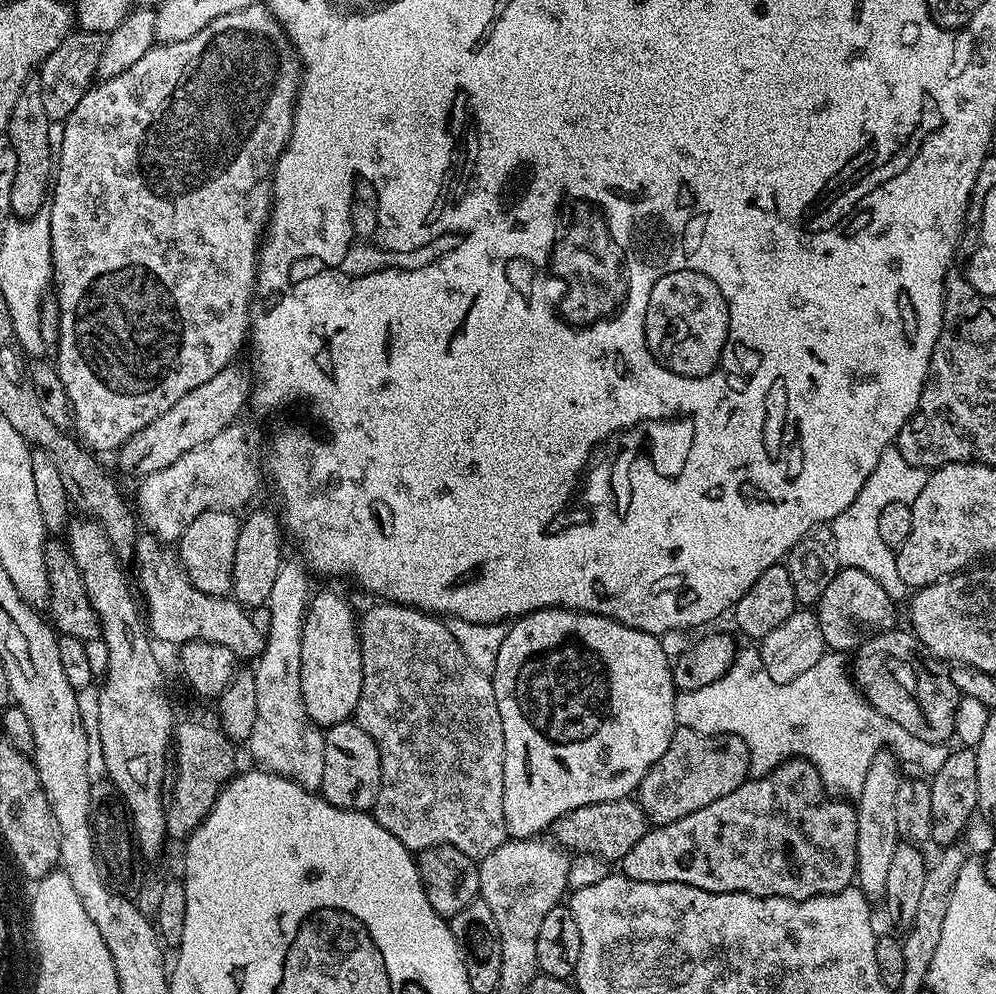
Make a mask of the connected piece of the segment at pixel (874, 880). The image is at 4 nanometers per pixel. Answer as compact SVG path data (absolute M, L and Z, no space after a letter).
M885 750L874 754L874 762L870 762L870 771L866 773L866 782L862 782L862 790L854 800L858 818L855 883L872 902L883 897L886 890L886 873L896 845L901 843L895 812L896 795L902 779L900 768L902 769L902 764L895 752Z

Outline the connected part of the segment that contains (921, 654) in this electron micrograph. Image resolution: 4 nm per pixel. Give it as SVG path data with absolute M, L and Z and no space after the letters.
M895 628L880 632L855 651L852 658L853 679L857 688L872 706L890 721L926 742L947 743L954 734L955 712L960 699L947 667L935 659L931 652L907 629Z

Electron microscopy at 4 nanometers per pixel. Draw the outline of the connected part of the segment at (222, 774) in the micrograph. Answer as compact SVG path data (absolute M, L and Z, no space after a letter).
M188 720L174 728L174 779L166 804L168 834L174 841L187 841L192 831L210 814L224 785L232 779L236 768L236 749L219 727Z

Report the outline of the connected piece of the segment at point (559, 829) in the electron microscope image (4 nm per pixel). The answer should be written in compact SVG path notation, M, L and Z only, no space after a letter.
M629 798L578 806L578 810L570 810L565 816L559 816L550 832L556 843L569 853L619 862L626 854L630 854L630 849L646 835L649 827L650 821L642 806L635 799Z

